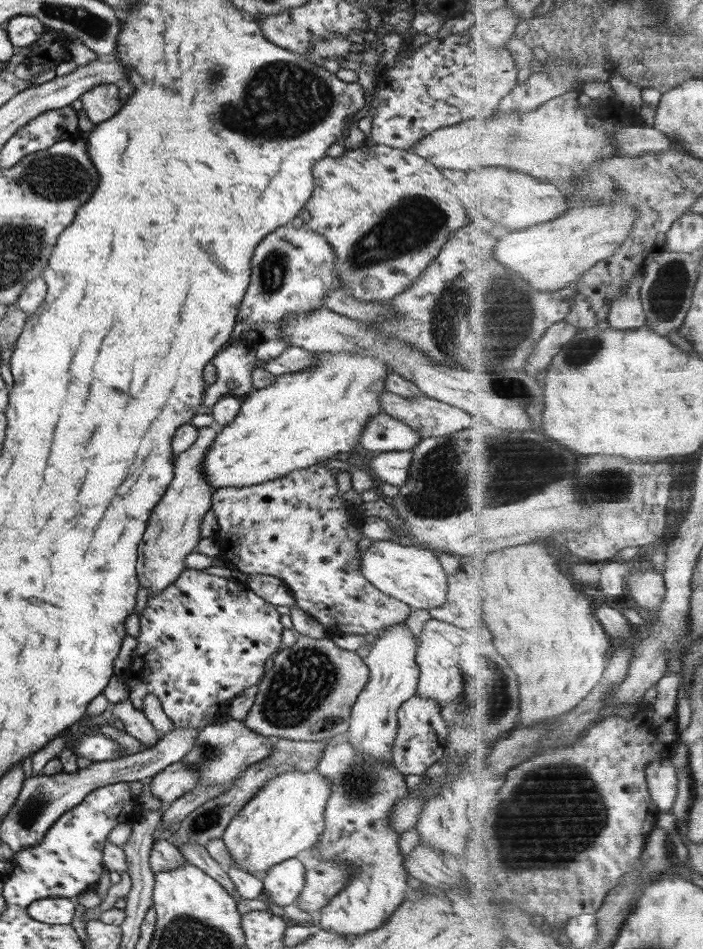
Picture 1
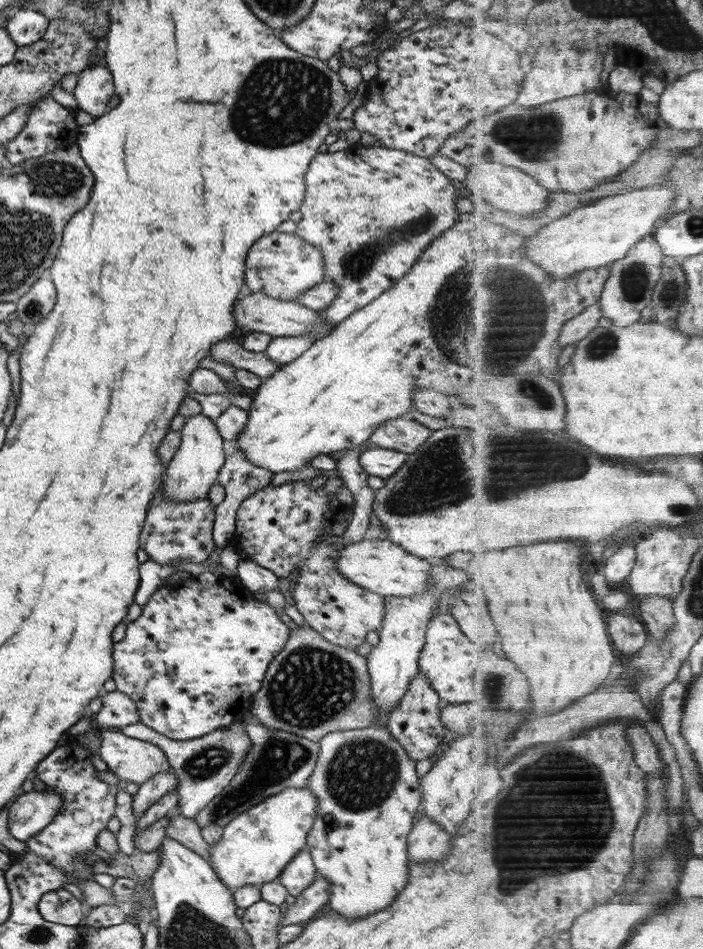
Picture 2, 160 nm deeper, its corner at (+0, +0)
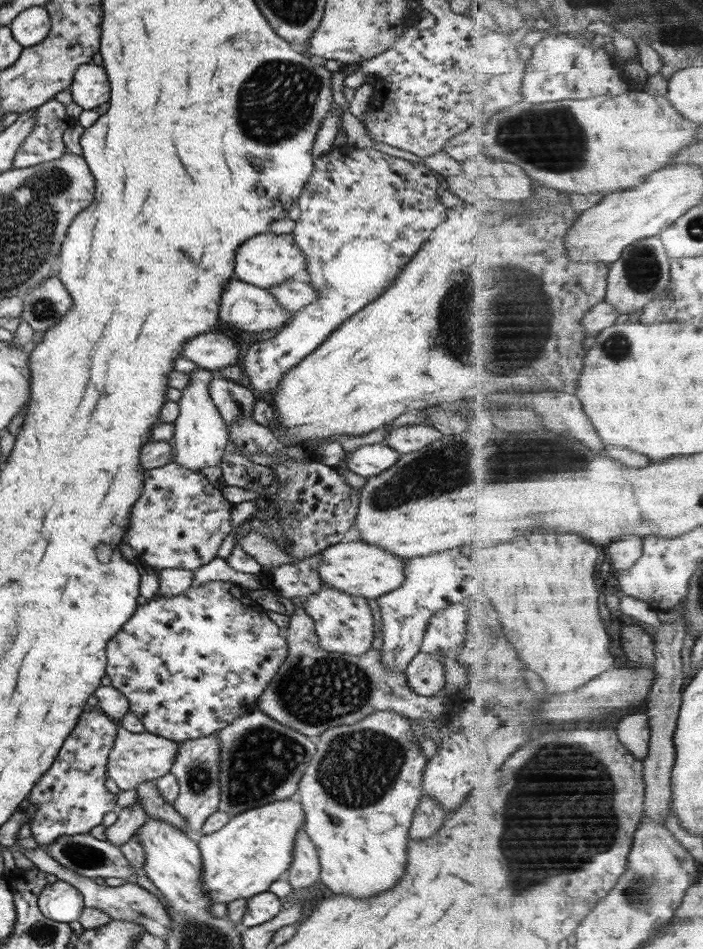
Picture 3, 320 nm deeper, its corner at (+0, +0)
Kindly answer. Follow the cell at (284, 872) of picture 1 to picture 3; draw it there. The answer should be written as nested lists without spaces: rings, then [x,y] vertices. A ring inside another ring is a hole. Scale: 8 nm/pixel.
[[[303,826],[297,829],[293,839],[291,862],[287,868],[287,882],[295,890],[313,885],[320,873],[314,844],[305,834]]]

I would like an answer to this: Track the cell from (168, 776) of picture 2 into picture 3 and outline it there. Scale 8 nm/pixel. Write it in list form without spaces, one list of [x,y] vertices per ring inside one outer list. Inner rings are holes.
[[[138,799],[132,805],[117,811],[117,813],[116,821],[111,826],[106,827],[104,833],[106,841],[118,847],[134,836],[134,832],[147,818],[147,813],[142,809]]]

